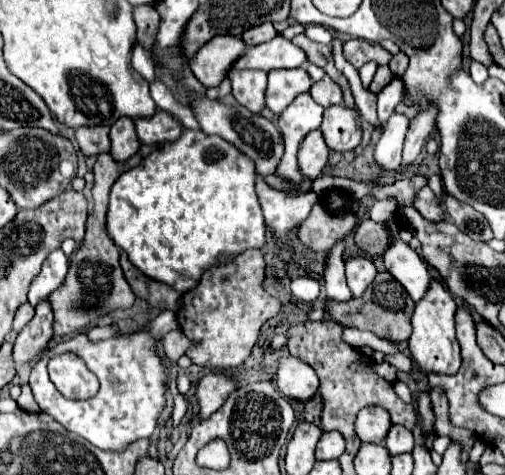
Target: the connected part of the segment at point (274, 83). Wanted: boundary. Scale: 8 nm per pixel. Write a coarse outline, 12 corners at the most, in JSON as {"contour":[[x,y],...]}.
{"contour":[[304,68],[268,74],[266,106],[282,114],[312,80]]}

